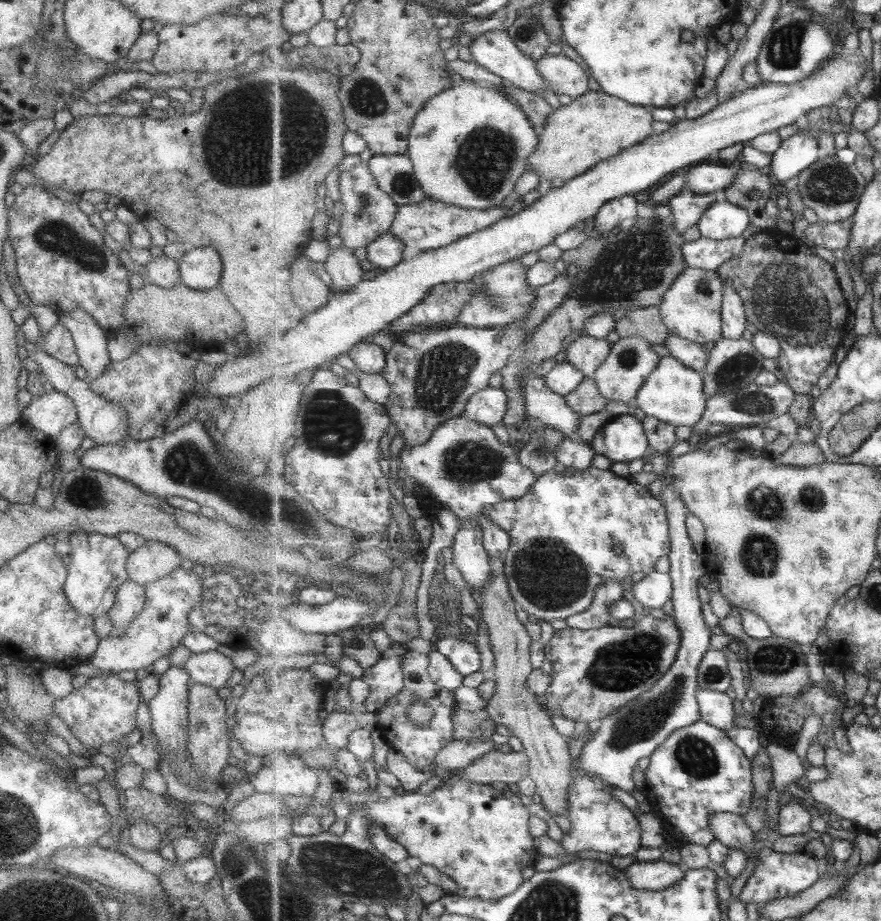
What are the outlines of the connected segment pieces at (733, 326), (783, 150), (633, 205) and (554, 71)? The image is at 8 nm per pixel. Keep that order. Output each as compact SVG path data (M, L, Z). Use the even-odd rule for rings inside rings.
M723 281L723 333L724 338L739 340L747 330L748 317L741 294Z
M800 131L781 143L779 150L773 155L769 174L776 183L787 186L818 160L817 138Z
M627 195L609 201L602 206L597 215L594 216L595 227L601 234L611 234L618 229L619 224L627 218L637 218L637 206L639 202L634 195Z
M562 52L544 55L539 61L538 71L556 95L567 94L571 99L576 99L590 91L587 74L575 60L567 58Z

